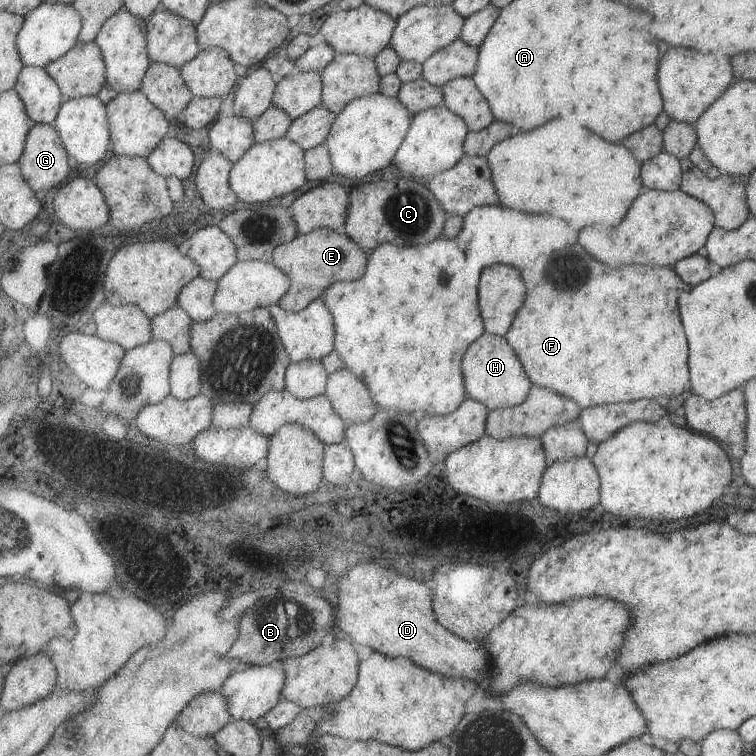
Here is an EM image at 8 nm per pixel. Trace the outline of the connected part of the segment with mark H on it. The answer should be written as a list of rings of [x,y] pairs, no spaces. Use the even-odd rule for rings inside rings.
[[[485,331],[469,344],[469,348],[462,356],[460,367],[464,376],[467,398],[481,402],[488,411],[513,408],[521,404],[532,385],[505,337],[492,335]]]

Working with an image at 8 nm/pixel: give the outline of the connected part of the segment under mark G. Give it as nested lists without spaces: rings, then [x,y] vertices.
[[[37,124],[29,134],[19,164],[24,180],[38,193],[53,188],[57,191],[57,186],[71,174],[73,162],[54,126]]]

